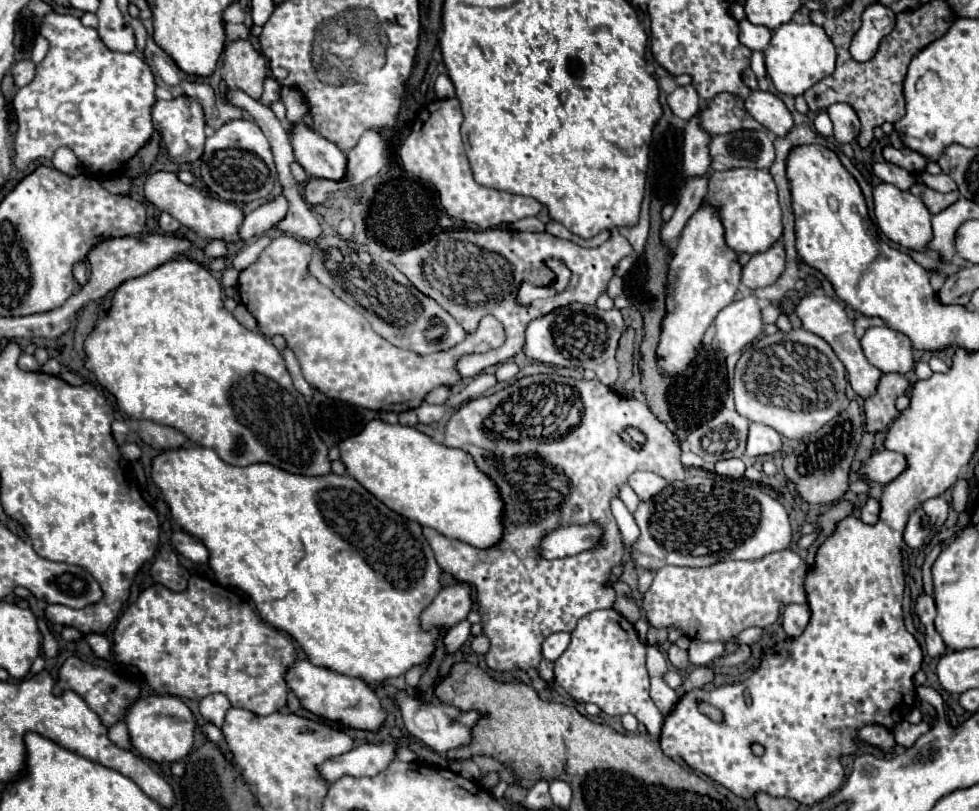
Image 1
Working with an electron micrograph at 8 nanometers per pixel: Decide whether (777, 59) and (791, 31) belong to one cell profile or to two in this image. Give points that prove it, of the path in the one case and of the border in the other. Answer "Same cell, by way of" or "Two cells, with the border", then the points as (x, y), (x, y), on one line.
Same cell, by way of (783, 59), (799, 34)

